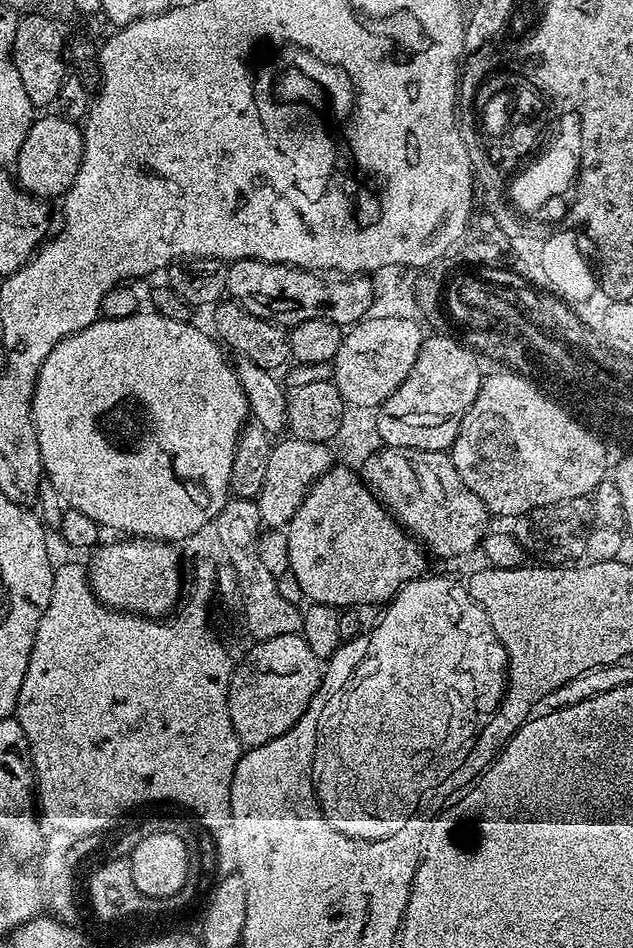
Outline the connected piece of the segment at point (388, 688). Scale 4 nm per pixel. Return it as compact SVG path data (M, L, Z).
M425 574L418 580L406 582L397 590L390 603L383 609L385 612L384 617L380 620L380 625L368 636L366 658L358 666L358 670L354 670L348 686L338 690L338 694L334 694L334 698L330 698L330 702L326 702L326 706L322 710L318 742L316 743L316 757L312 763L312 782L318 789L316 800L319 801L320 811L323 812L324 818L330 822L332 828L338 830L341 835L349 836L357 842L379 842L382 838L396 836L398 830L402 830L406 826L406 822L412 819L413 814L418 811L429 791L428 771L435 764L442 763L447 756L457 754L465 747L462 742L454 742L454 740L450 744L446 742L446 738L444 738L444 714L454 714L452 710L454 710L456 698L474 698L470 682L464 682L464 678L458 676L456 668L458 668L458 662L460 662L464 646L466 646L464 644L466 636L474 634L474 636L480 636L482 640L488 640L490 618L486 614L486 610L482 610L482 606L478 602L474 602L474 598L468 593L467 587L461 581L459 584L458 581L451 580L448 576L432 575Z

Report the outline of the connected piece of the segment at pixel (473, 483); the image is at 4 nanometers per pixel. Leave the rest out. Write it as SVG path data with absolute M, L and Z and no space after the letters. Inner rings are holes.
M515 373L485 375L472 405L472 412L462 418L450 455L458 474L462 474L462 482L482 498L493 517L515 518L538 506L550 506L579 496L591 497L604 468L600 444L573 424L564 412L557 411L553 403L537 395L534 385L518 380Z

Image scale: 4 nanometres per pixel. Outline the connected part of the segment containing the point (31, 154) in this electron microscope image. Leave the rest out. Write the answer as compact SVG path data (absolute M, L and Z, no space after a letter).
M59 114L44 116L41 120L40 117L33 119L30 130L26 134L26 142L22 142L22 150L18 150L14 179L32 196L63 197L78 174L83 153L84 133L79 123L66 120Z

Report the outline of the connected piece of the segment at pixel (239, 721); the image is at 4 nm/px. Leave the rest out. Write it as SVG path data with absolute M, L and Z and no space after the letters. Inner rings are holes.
M282 634L252 646L244 661L233 667L228 687L230 722L245 749L274 742L278 734L286 734L306 714L306 706L310 706L310 698L314 698L320 685L322 671L322 662L299 634Z

